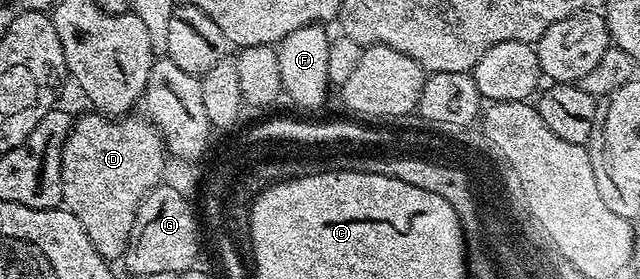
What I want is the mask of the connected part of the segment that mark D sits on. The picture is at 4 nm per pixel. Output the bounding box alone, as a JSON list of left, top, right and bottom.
[62,111,168,262]

